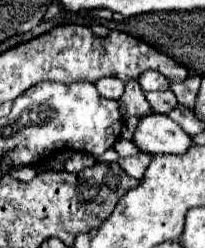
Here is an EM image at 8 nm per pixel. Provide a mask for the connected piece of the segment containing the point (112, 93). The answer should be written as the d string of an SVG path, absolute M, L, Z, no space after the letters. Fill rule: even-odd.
M104 78L96 82L96 88L100 92L100 96L108 98L108 100L120 100L122 92L124 92L124 82L116 80L116 78Z

